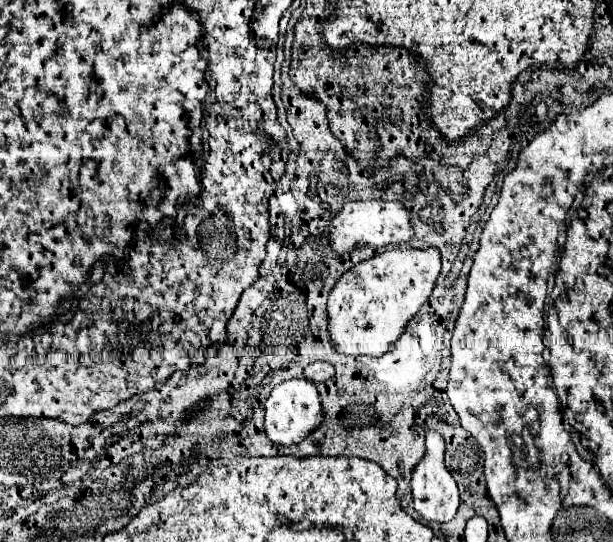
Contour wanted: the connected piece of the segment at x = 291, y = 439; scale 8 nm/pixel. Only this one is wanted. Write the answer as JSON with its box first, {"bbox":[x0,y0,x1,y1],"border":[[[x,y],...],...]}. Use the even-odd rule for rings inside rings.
{"bbox":[265,361,333,445],"border":[[[315,361],[305,367],[307,379],[289,379],[277,385],[265,401],[265,431],[267,437],[279,445],[295,445],[303,441],[321,423],[321,401],[315,383],[333,377],[333,365],[327,361]],[[311,379],[311,381],[309,381]]]}

